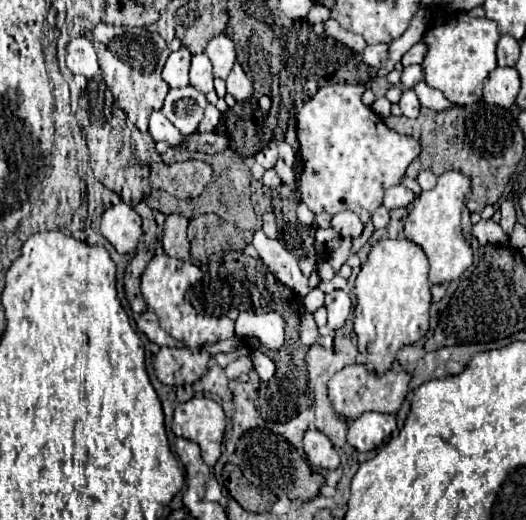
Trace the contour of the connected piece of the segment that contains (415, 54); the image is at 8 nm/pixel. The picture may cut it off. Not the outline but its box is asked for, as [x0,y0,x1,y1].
[402,42,426,66]

